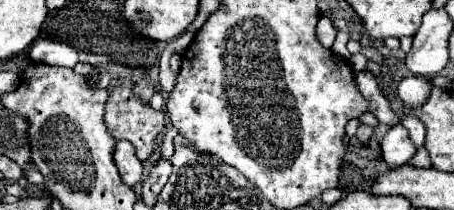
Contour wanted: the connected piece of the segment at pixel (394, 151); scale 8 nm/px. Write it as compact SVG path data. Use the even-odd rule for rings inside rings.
M394 125L388 129L388 133L384 135L382 143L382 157L384 161L396 169L408 163L408 159L416 153L416 147L412 145L412 141L408 139L408 131L402 125Z

